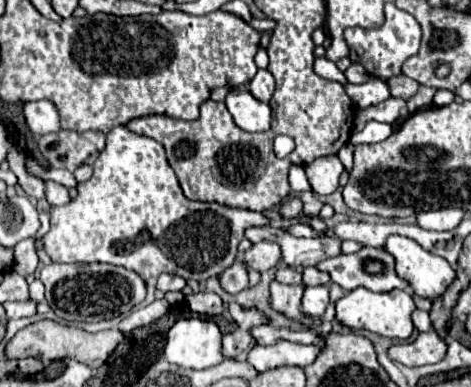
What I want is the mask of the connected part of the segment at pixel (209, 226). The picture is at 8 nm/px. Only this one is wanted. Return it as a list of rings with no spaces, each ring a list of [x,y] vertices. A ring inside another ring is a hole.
[[[113,127],[107,133],[107,143],[93,163],[91,179],[77,183],[77,197],[67,207],[51,207],[51,229],[43,237],[43,249],[55,263],[111,263],[135,271],[143,281],[155,279],[161,273],[179,275],[183,279],[207,281],[221,275],[229,263],[235,263],[237,245],[245,229],[269,225],[263,213],[227,207],[219,203],[189,201],[167,163],[165,149],[143,135],[131,133],[127,127]]]

